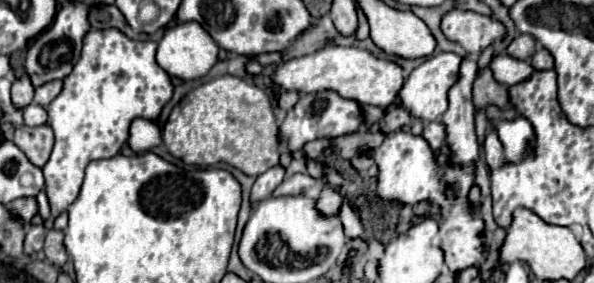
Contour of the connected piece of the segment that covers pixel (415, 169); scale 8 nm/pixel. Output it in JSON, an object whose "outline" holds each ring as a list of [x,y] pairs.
{"outline":[[[396,131],[384,139],[378,147],[374,161],[378,165],[378,201],[400,203],[400,205],[416,205],[420,201],[432,201],[434,193],[442,191],[444,179],[440,163],[436,161],[434,151],[422,135],[412,135],[406,131]]]}

